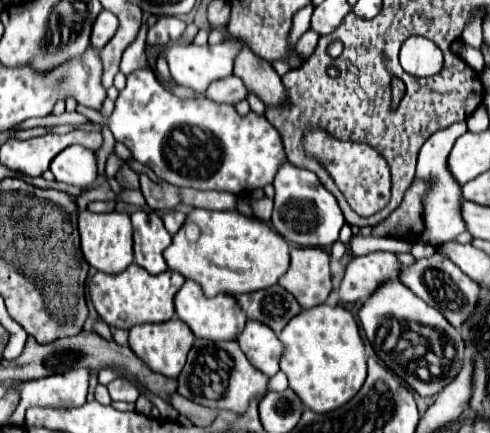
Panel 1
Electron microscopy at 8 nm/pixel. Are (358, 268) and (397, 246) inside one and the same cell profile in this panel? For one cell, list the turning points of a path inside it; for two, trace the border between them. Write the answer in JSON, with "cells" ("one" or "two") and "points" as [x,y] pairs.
{"cells":"two","points":[[353,256],[361,257],[363,255],[369,255],[369,253],[375,253],[375,251],[388,251],[388,253],[394,253],[394,255],[396,255]]}

